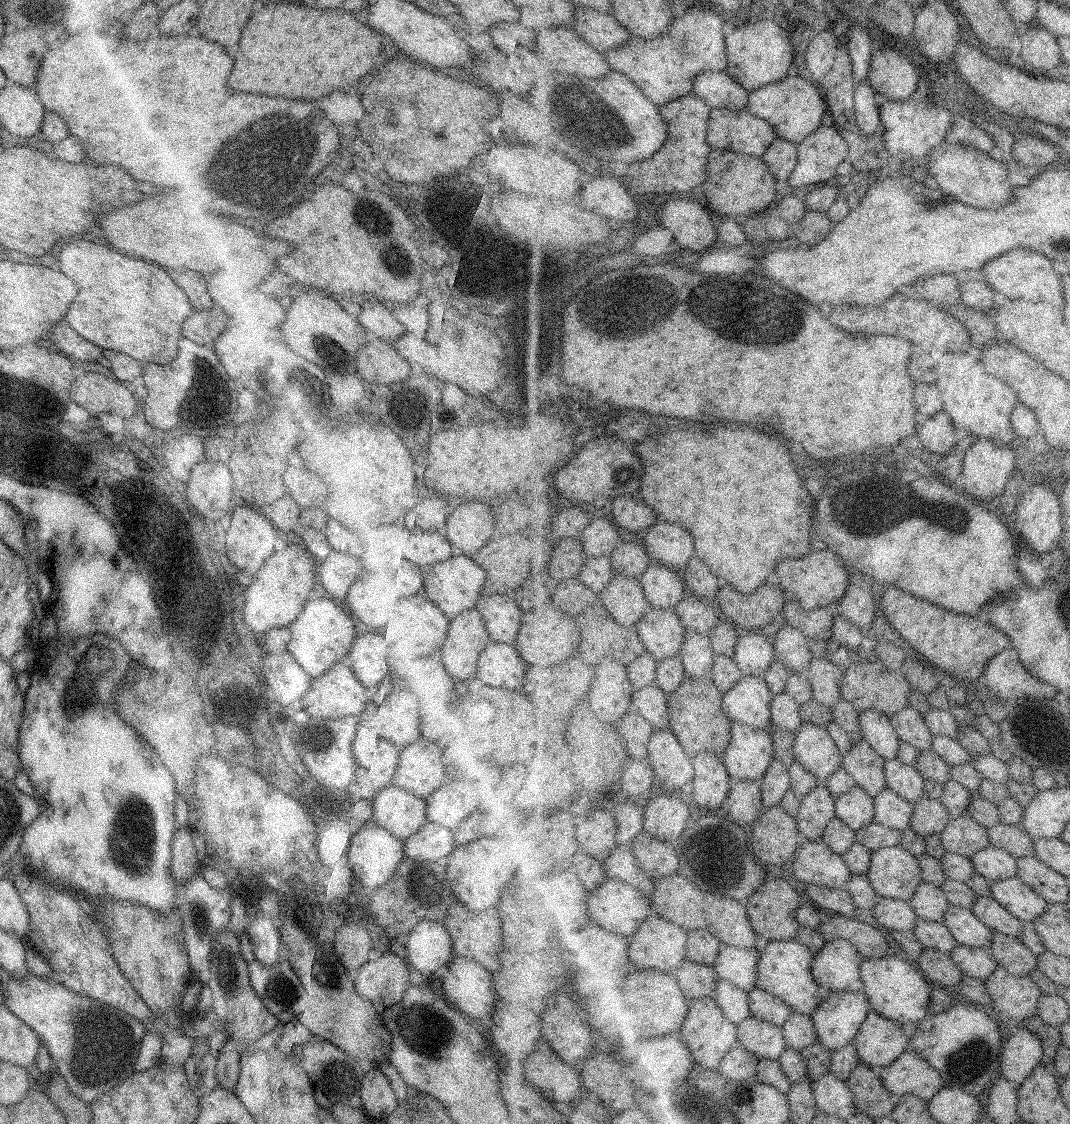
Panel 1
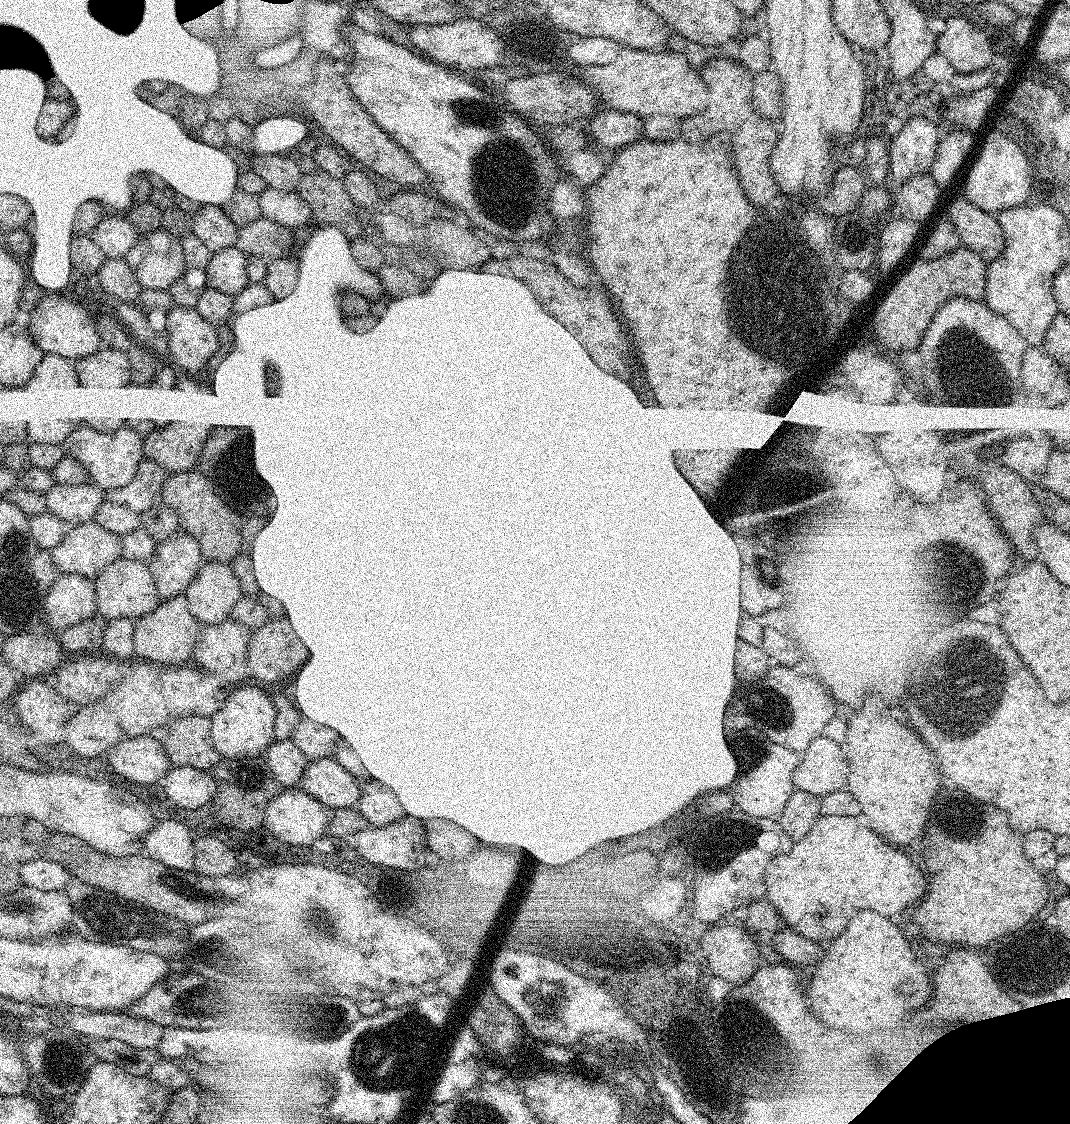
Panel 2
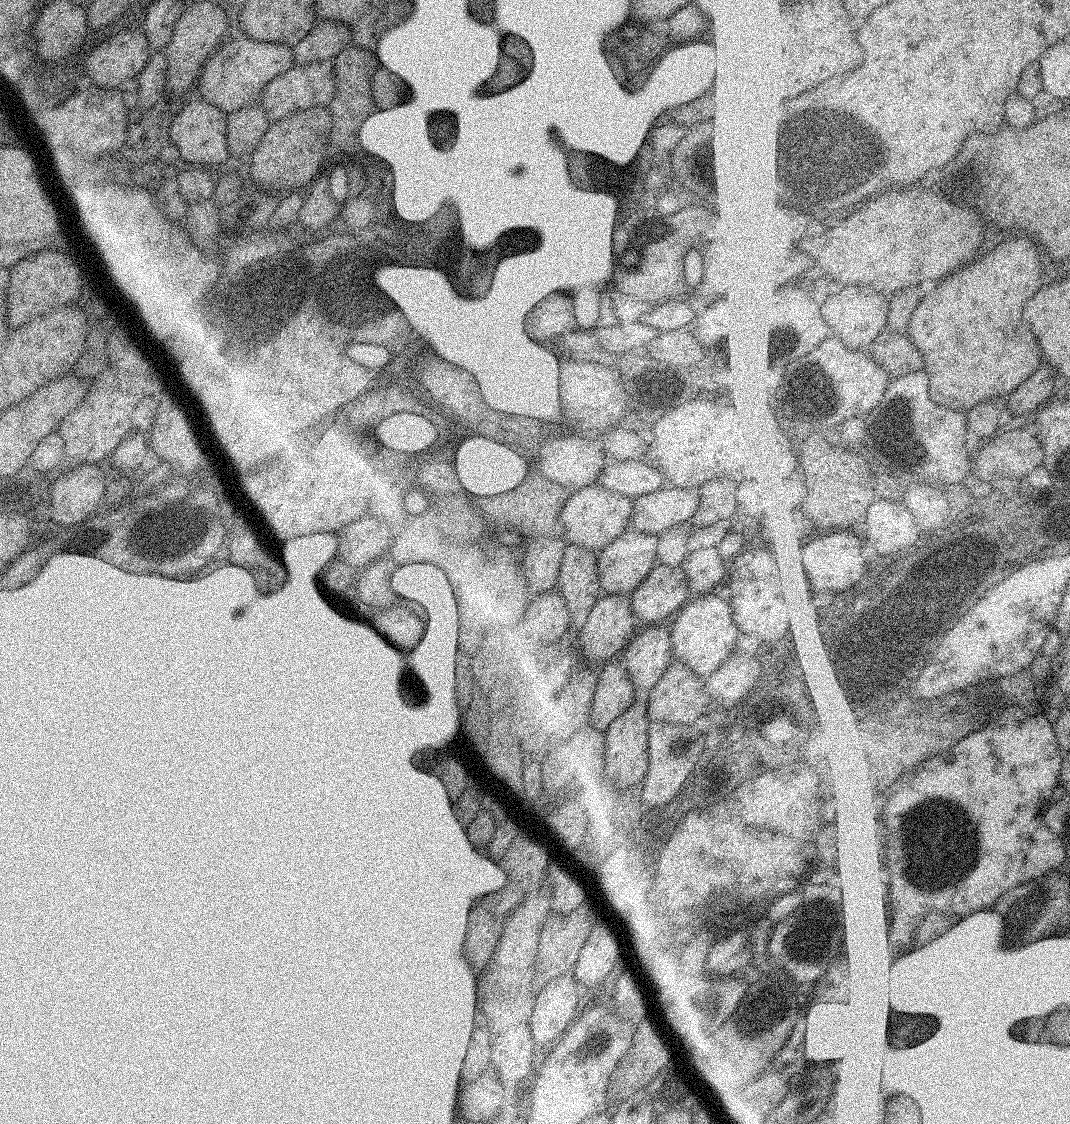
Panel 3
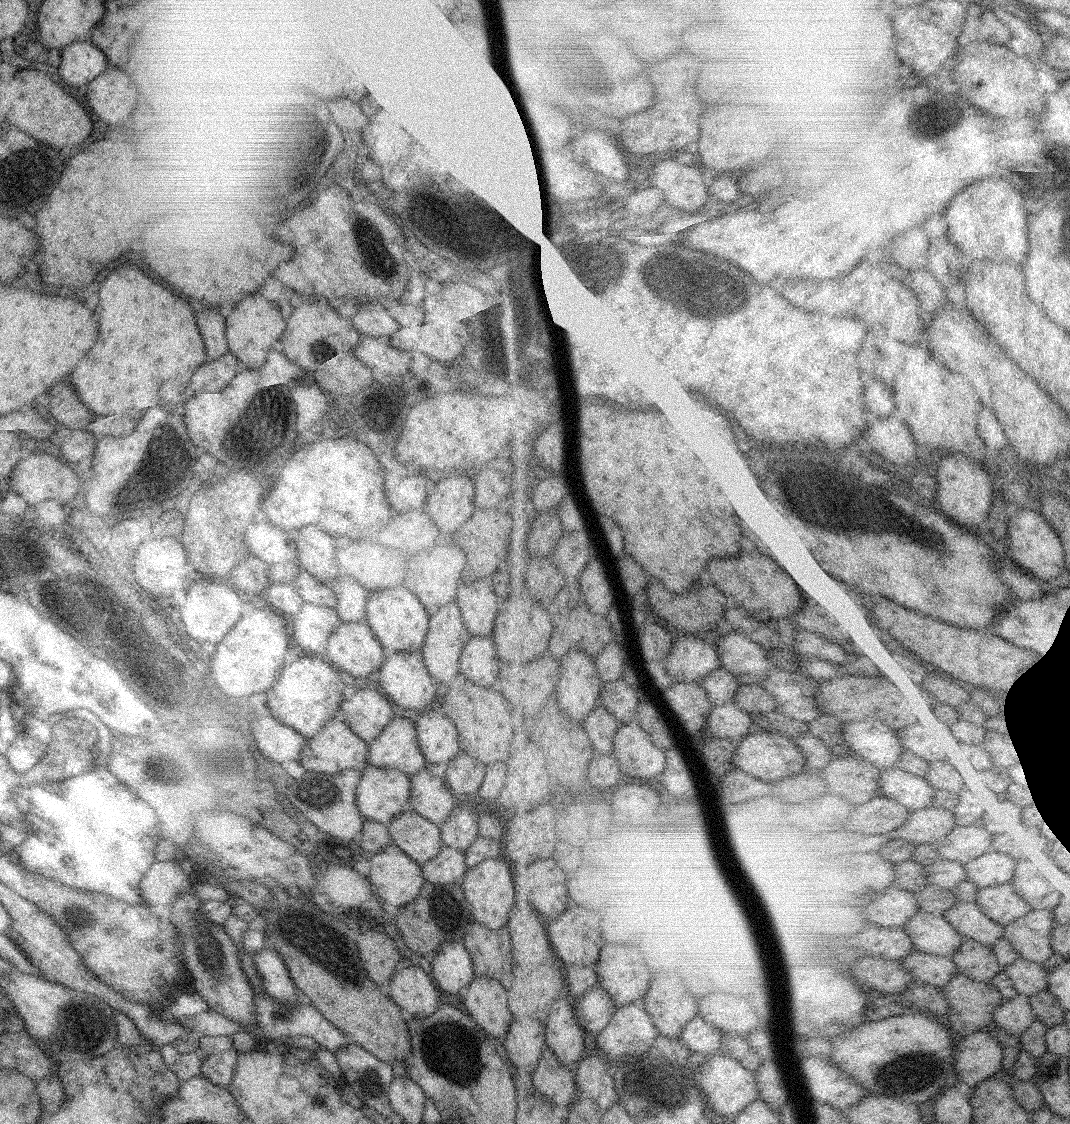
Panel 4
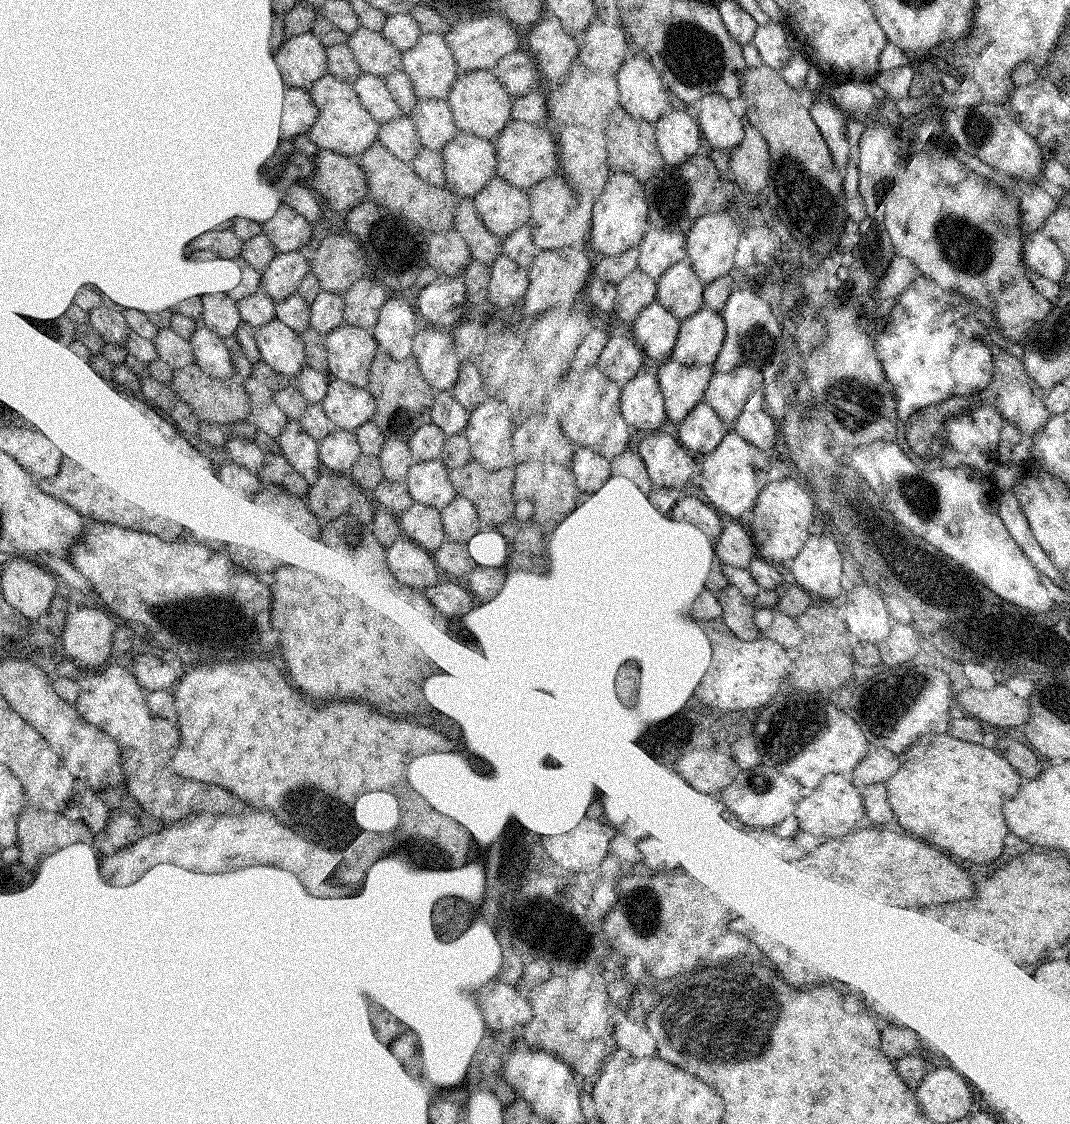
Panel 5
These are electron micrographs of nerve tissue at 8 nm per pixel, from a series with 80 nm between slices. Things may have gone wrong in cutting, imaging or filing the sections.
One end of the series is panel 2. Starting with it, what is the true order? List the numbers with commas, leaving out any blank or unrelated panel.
2, 3, 1, 4, 5

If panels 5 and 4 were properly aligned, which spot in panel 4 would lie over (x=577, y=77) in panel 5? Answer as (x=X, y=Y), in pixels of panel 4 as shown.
(x=545, y=1013)

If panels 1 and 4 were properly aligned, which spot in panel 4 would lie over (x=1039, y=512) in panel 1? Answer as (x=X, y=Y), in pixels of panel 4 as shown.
(x=1033, y=538)

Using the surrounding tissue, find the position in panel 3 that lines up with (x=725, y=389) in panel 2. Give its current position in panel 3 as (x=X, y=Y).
(x=289, y=363)

